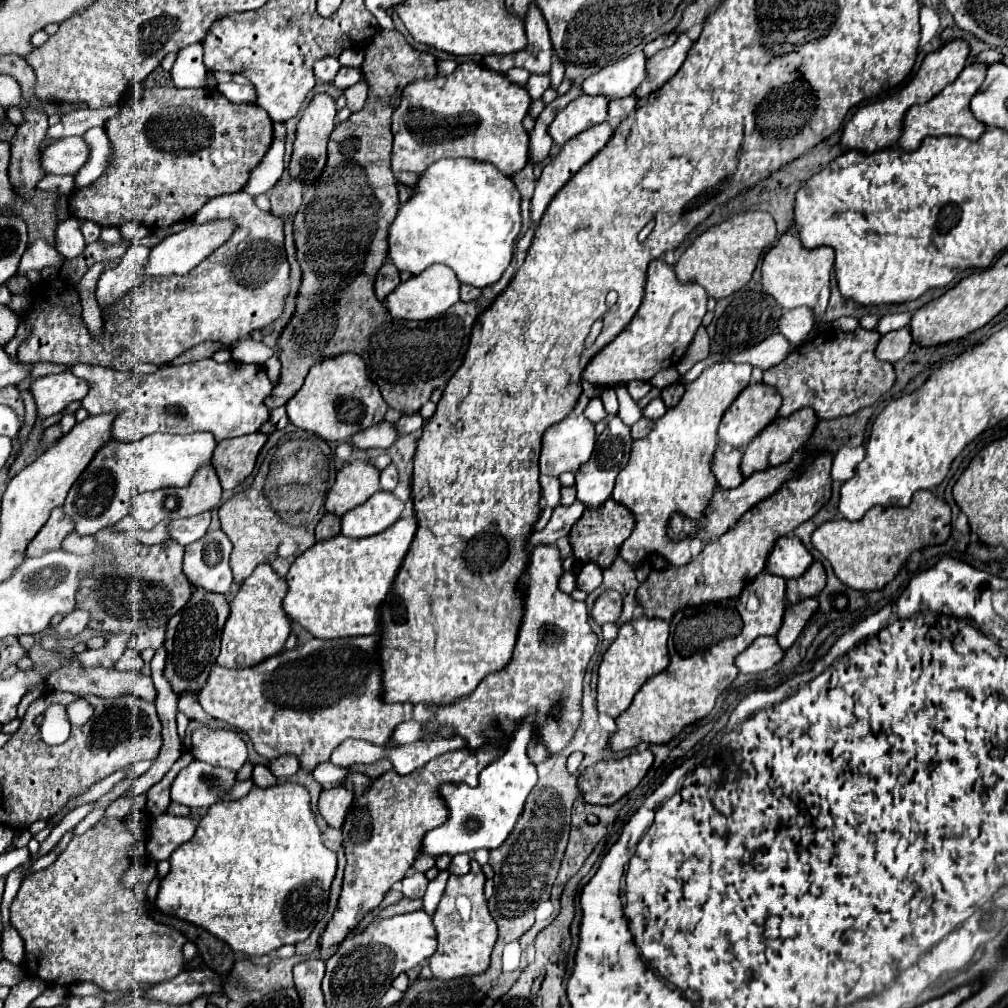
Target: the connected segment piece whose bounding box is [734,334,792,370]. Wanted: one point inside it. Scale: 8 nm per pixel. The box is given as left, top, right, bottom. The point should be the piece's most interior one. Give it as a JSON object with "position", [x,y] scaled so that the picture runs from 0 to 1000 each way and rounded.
{"position":[767,347]}

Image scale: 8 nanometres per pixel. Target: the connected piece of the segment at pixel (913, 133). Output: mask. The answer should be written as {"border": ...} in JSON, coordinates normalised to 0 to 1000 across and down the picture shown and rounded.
{"border":[[[964,62],[960,63],[954,73],[950,75],[950,79],[942,85],[938,85],[933,93],[929,93],[929,97],[925,97],[925,101],[919,101],[919,103],[913,103],[913,105],[905,105],[899,113],[899,123],[897,123],[897,131],[893,135],[893,147],[905,151],[909,149],[919,137],[927,135],[954,135],[958,139],[964,139],[968,141],[976,131],[978,131],[978,123],[972,121],[964,109],[962,109],[962,99],[964,95],[970,91],[972,83],[976,81],[978,77],[978,69],[980,69],[980,63],[976,62]]]}

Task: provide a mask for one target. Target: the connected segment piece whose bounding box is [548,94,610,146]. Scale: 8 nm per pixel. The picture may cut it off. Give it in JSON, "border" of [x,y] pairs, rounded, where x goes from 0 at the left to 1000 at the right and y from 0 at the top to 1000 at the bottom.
{"border":[[[575,93],[560,109],[556,109],[556,113],[552,113],[550,121],[544,125],[544,133],[550,137],[554,145],[558,145],[562,139],[575,133],[577,129],[583,129],[599,121],[603,113],[603,101],[605,97],[599,93]]]}

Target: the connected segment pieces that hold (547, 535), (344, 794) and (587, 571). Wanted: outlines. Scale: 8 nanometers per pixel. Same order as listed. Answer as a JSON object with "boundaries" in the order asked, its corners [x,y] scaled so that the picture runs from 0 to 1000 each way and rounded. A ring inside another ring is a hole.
{"boundaries":[[[[571,496],[567,502],[552,502],[546,518],[542,520],[542,524],[536,526],[536,528],[528,528],[524,540],[526,542],[530,542],[530,540],[546,540],[546,538],[552,538],[554,534],[563,532],[565,524],[577,512],[579,506],[581,506],[581,502],[575,500],[575,496]]],[[[329,780],[329,782],[319,784],[315,802],[317,802],[317,808],[325,819],[339,821],[341,812],[345,810],[349,798],[351,798],[351,786],[349,784],[345,784],[343,780]]],[[[583,558],[573,569],[573,577],[575,577],[575,585],[589,587],[597,579],[597,563],[591,562],[589,558]]]]}

